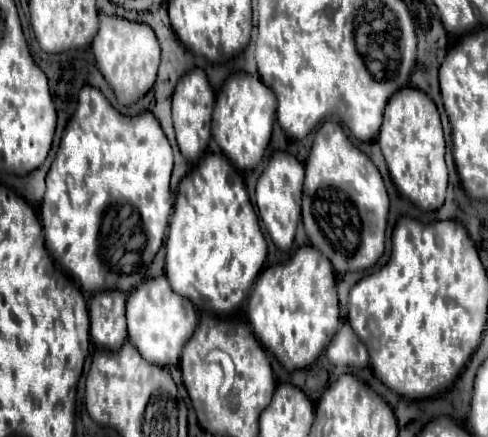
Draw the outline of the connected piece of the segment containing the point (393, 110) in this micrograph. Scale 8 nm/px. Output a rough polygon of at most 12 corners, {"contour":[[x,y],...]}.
{"contour":[[398,89],[378,143],[414,205],[446,197],[446,141],[436,103]]}

